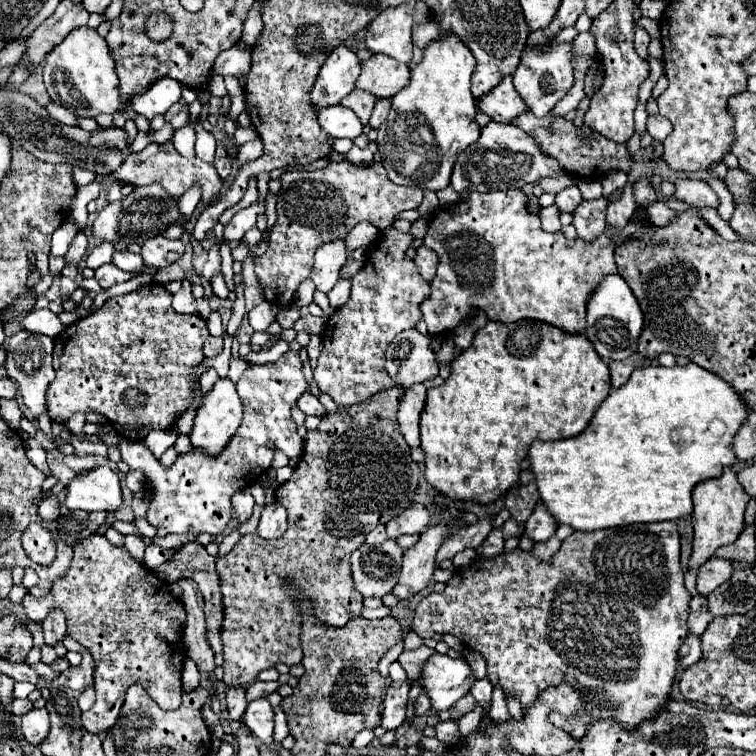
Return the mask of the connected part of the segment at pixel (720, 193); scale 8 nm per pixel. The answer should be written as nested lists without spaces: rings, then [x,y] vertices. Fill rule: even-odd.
[[[709,177],[707,183],[711,185],[711,189],[715,189],[715,193],[717,193],[717,197],[719,197],[718,212],[720,217],[729,223],[734,211],[734,203],[733,199],[731,199],[729,189],[725,187],[723,179],[719,179],[719,177]]]

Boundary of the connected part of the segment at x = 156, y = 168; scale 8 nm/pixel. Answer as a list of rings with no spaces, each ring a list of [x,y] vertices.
[[[173,141],[163,143],[161,151],[155,157],[149,157],[145,161],[139,161],[139,153],[131,153],[131,157],[127,157],[125,165],[121,165],[115,173],[111,173],[111,177],[115,181],[129,183],[133,187],[145,187],[145,185],[151,185],[151,183],[161,183],[161,187],[175,199],[179,199],[193,185],[199,185],[201,187],[201,203],[205,207],[211,205],[219,197],[221,187],[223,187],[223,179],[219,177],[219,173],[215,171],[215,167],[211,163],[205,163],[201,159],[187,159],[187,157],[183,157],[175,149]]]

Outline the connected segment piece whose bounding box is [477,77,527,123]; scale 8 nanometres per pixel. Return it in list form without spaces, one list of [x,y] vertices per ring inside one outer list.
[[[503,77],[503,81],[495,89],[491,89],[491,93],[479,97],[479,101],[477,101],[477,107],[483,113],[487,113],[493,121],[509,123],[513,117],[527,111],[527,105],[515,91],[511,79],[513,77]]]

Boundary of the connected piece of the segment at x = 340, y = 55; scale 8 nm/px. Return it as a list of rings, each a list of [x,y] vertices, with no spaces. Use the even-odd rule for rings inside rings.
[[[345,45],[333,49],[327,61],[323,63],[317,81],[309,93],[315,111],[341,103],[341,99],[355,89],[359,73],[361,73],[361,61],[351,49],[347,49]]]

